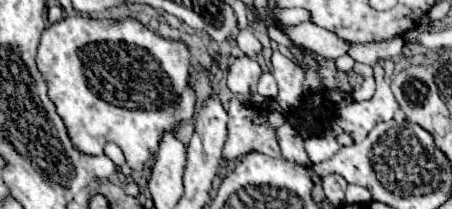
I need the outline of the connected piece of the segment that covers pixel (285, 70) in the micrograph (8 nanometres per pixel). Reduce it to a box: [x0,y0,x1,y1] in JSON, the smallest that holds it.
[272,52,304,110]

